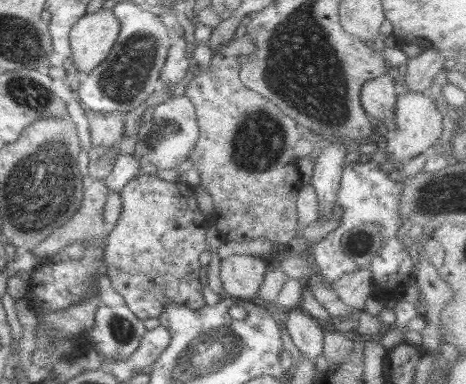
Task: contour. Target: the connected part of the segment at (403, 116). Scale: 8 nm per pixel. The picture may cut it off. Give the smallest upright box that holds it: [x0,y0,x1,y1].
[385,91,443,164]

